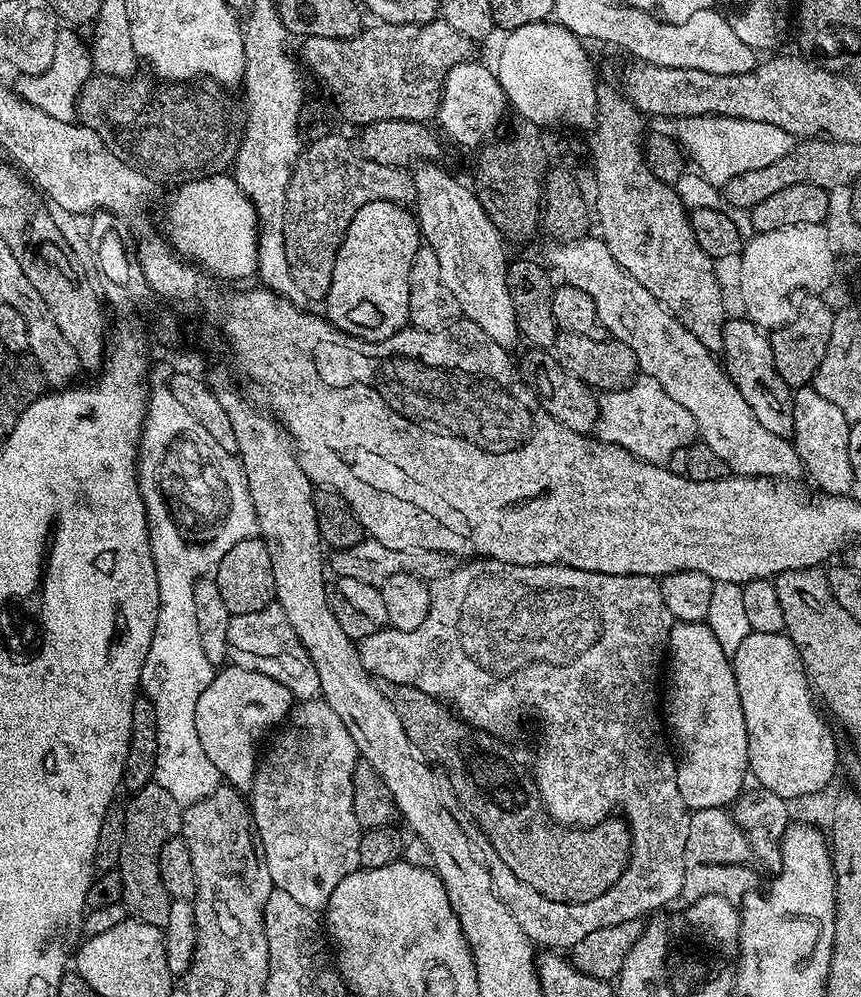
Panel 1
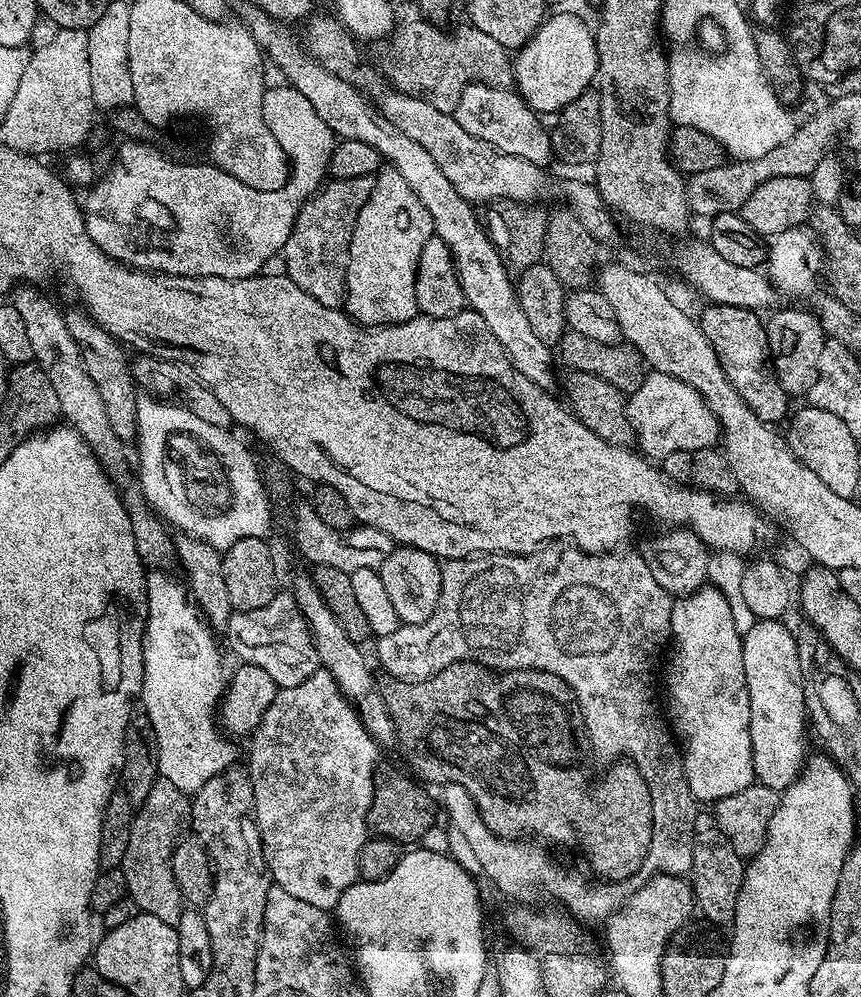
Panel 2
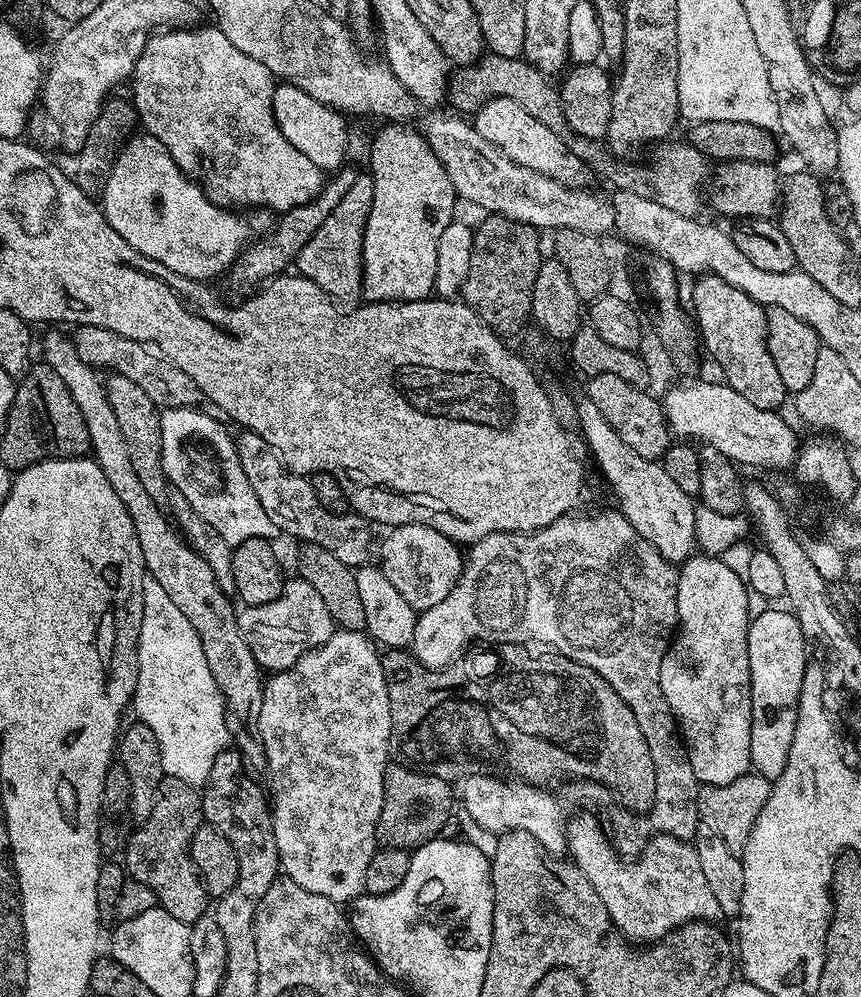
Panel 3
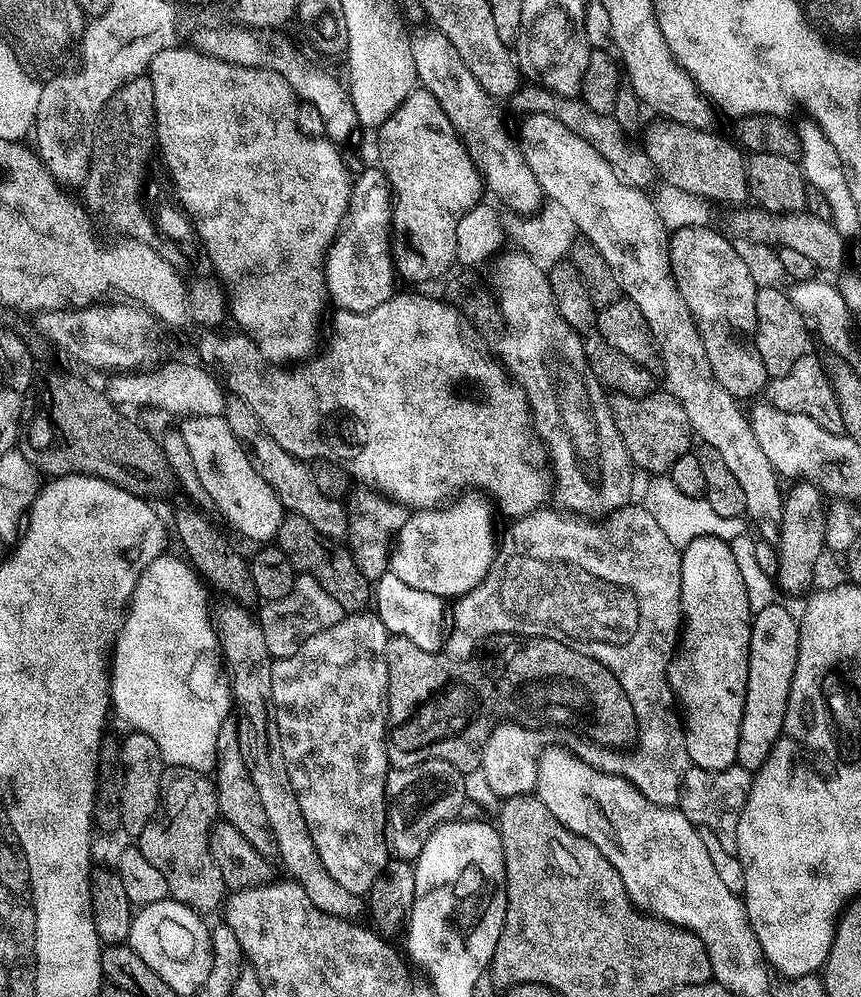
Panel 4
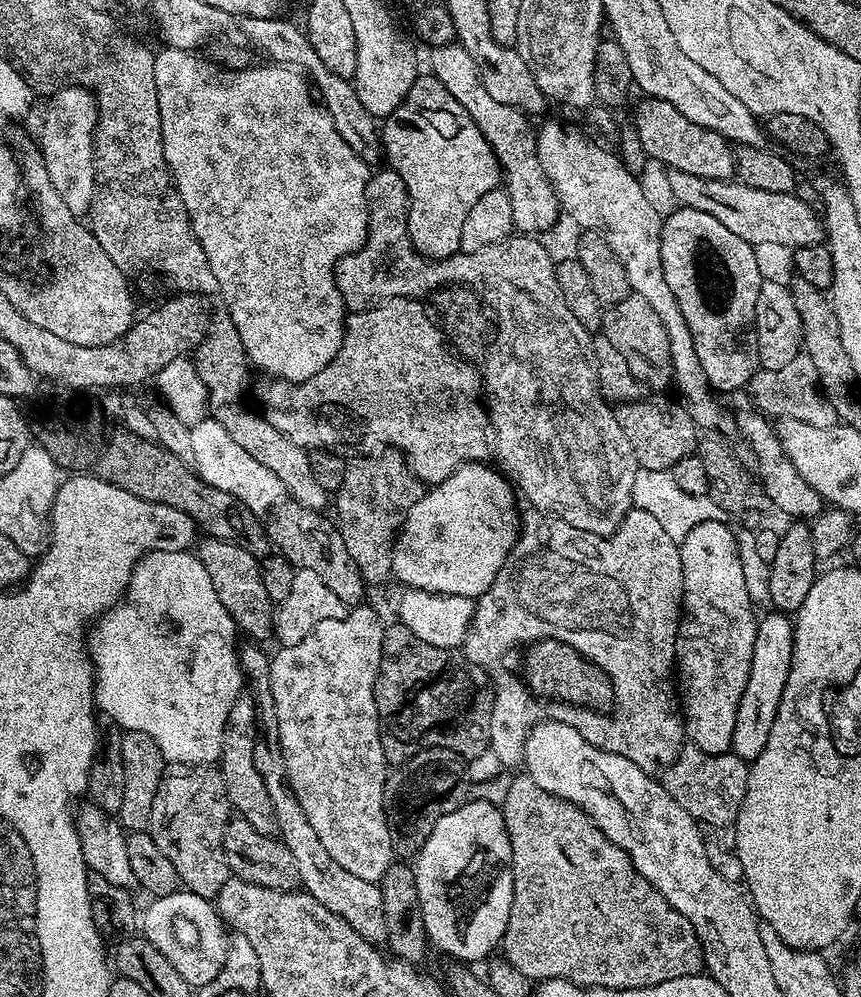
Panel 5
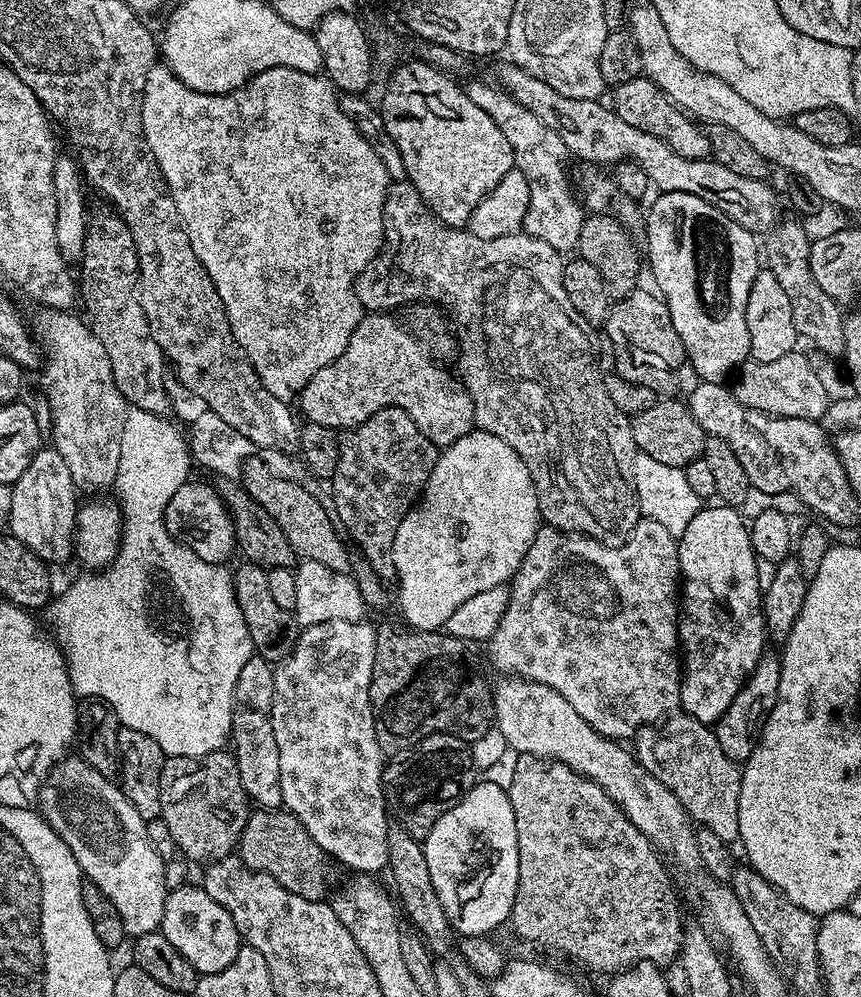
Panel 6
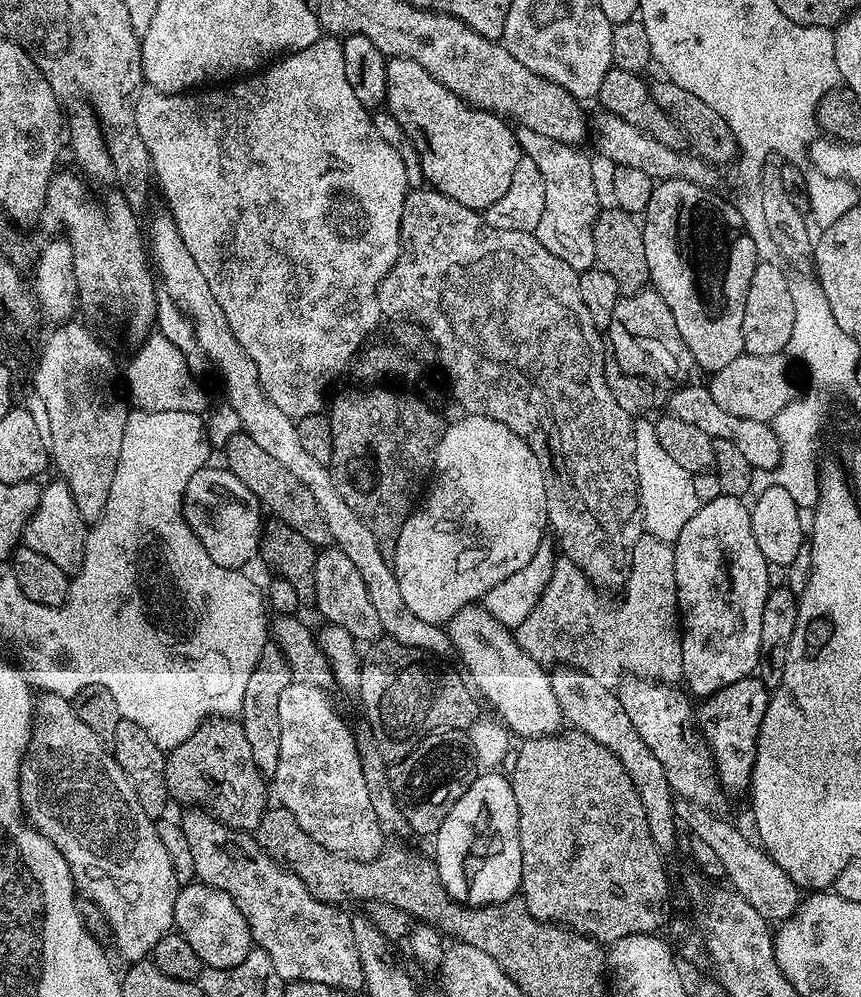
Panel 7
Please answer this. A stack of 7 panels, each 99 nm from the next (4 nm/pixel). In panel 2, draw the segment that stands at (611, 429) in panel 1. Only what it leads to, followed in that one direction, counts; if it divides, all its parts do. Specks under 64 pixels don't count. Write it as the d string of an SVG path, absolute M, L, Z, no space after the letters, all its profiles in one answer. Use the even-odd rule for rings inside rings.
M649 371L642 386L627 397L628 417L632 423L635 443L648 458L663 458L674 451L697 452L703 448L715 448L722 433L716 423L716 415L694 386L674 378L670 374Z

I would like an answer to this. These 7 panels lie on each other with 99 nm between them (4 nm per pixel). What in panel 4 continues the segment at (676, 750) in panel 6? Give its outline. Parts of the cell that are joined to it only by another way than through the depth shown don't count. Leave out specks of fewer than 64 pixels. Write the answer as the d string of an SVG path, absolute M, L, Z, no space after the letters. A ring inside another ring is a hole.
M695 766L689 767L688 773L684 776L678 807L685 818L697 828L714 830L714 834L718 834L722 842L722 847L735 852L738 846L738 820L752 790L753 779L753 773L739 766L717 772L702 770Z

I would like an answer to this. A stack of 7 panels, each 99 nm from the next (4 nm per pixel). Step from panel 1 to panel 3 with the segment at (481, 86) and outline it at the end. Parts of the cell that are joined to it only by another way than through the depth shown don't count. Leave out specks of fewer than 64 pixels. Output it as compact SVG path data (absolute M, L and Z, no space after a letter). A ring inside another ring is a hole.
M494 98L487 100L474 113L474 127L486 142L490 142L506 158L518 162L518 166L526 166L538 174L546 174L546 178L554 178L568 188L583 189L590 177L590 169L584 161L579 160L568 149L568 141L564 136L554 134L550 126L542 126L534 114L526 114L518 102L510 102L510 98Z

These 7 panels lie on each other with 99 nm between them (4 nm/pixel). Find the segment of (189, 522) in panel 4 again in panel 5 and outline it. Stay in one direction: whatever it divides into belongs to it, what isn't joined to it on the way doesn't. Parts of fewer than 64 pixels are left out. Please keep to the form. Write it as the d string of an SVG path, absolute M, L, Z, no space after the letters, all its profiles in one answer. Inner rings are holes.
M215 538L201 539L198 544L198 555L202 566L206 566L206 574L210 574L210 582L214 582L218 602L226 606L237 629L243 635L245 632L254 642L264 642L260 640L266 639L267 636L271 637L274 602L270 594L266 594L266 586L262 583L258 557L250 550L246 550L243 544L231 544L229 540Z

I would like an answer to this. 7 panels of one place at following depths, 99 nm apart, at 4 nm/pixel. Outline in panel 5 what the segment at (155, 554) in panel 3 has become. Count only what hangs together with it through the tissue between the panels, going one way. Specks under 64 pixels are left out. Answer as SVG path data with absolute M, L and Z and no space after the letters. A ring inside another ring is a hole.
M248 642L239 649L240 670L244 673L247 683L252 684L251 695L256 701L258 724L262 729L262 742L257 743L254 750L254 766L258 766L258 774L262 774L262 782L270 794L270 802L274 802L274 814L278 822L278 838L294 854L294 866L298 866L300 884L307 895L314 897L326 910L330 910L342 922L350 925L362 938L371 944L380 946L386 941L386 917L382 914L382 894L379 883L358 878L358 874L350 874L350 870L342 870L326 846L318 842L318 834L314 834L314 826L310 826L310 818L306 818L306 810L298 802L288 784L286 762L282 758L282 750L278 742L278 722L276 707L270 686L270 656L264 653L263 647Z

